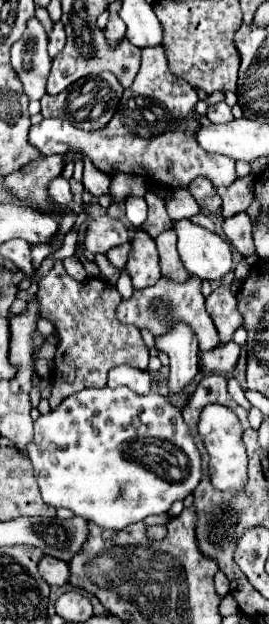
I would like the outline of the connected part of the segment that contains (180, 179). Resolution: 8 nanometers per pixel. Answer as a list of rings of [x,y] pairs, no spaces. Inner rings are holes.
[[[147,47],[141,57],[141,69],[133,85],[125,89],[107,127],[87,133],[63,119],[43,119],[39,125],[31,127],[29,143],[43,155],[81,151],[99,171],[107,175],[141,175],[161,191],[187,187],[195,177],[207,177],[215,187],[227,187],[233,183],[237,177],[235,161],[225,159],[225,155],[209,155],[197,143],[197,131],[201,125],[195,113],[199,97],[193,87],[169,71],[163,47]]]

